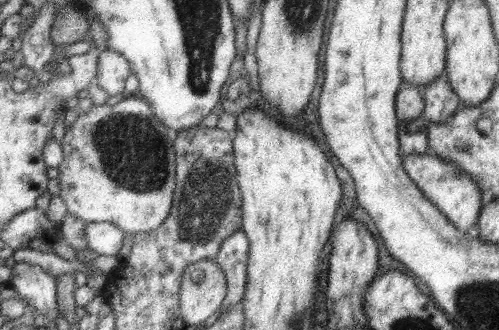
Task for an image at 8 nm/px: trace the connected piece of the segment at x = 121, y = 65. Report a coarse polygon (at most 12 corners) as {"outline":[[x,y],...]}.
{"outline":[[118,51],[96,61],[97,85],[109,97],[124,92],[132,73]]}

